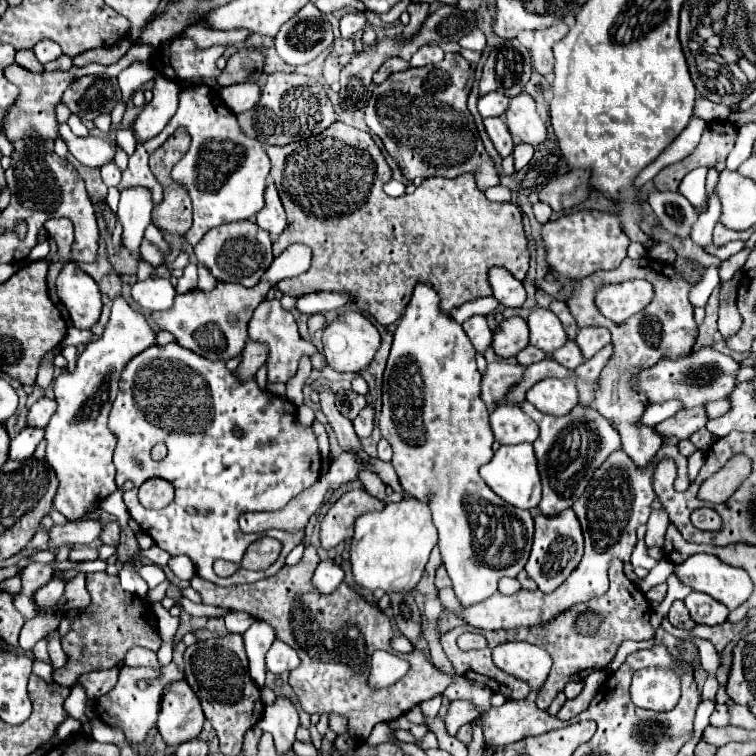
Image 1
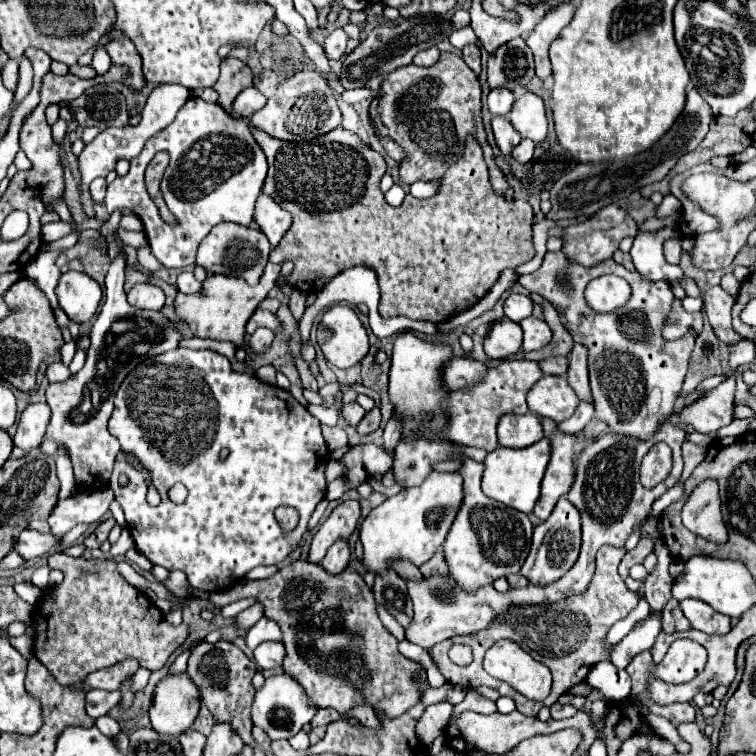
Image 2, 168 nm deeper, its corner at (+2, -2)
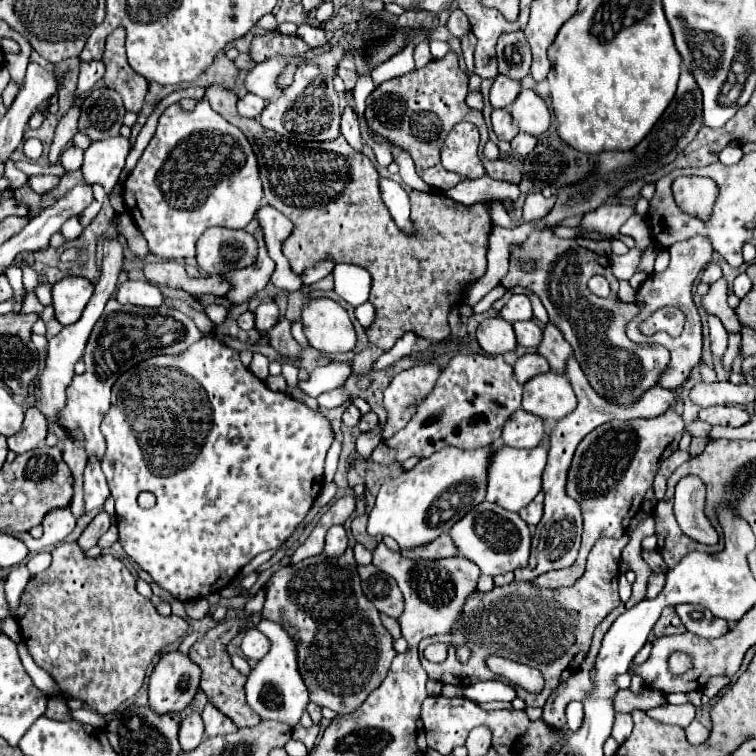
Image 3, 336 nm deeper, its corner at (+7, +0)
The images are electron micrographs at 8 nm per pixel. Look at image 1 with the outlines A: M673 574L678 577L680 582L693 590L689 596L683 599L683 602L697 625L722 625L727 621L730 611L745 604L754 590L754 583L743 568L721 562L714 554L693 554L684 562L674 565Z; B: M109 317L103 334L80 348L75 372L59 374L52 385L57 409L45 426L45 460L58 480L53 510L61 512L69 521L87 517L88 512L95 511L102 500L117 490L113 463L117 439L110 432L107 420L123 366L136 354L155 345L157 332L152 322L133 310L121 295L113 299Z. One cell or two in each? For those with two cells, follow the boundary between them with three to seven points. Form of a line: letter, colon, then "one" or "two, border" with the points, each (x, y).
A: two, border (693, 591), (706, 593), (719, 601), (729, 611)
B: one

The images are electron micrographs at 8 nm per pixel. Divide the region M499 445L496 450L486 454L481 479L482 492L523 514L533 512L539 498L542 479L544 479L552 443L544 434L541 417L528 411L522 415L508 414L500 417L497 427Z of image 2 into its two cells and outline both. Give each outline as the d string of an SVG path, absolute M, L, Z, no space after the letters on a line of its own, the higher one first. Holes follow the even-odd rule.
M528 411L522 415L508 414L500 417L497 427L499 445L507 448L526 448L544 436L541 417Z
M545 435L539 442L526 448L514 449L498 445L496 450L486 454L484 458L484 471L481 479L482 492L488 498L501 502L501 504L514 508L523 514L532 513L539 498L542 479L546 473L551 451L551 439Z

